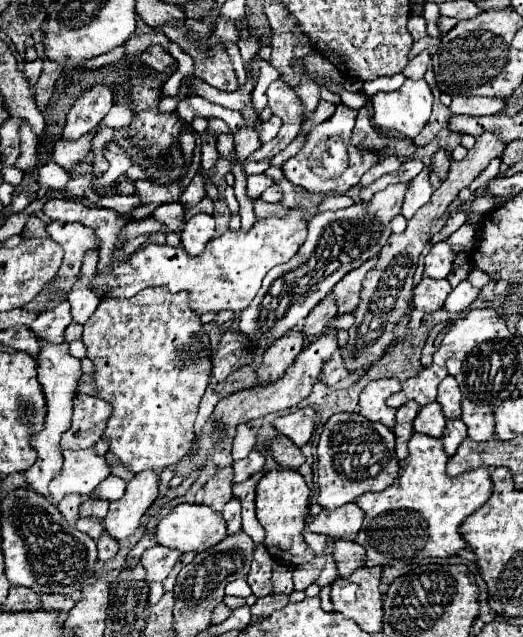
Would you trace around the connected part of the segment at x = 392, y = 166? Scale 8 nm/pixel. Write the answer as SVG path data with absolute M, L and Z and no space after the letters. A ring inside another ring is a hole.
M386 156L386 158L382 158L376 166L372 166L372 170L368 170L366 174L364 174L364 178L362 178L362 186L368 186L370 182L374 182L374 180L378 180L382 174L388 174L388 172L394 172L394 170L398 170L400 168L400 158L396 158L396 156Z

